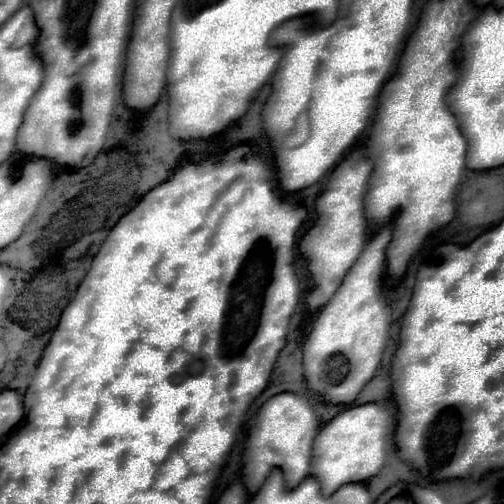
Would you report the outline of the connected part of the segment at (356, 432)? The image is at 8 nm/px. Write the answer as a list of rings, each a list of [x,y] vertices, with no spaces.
[[[363,404],[339,412],[329,424],[321,428],[313,444],[311,476],[321,484],[321,494],[331,496],[343,484],[369,482],[385,462],[387,434],[395,416],[381,404]]]

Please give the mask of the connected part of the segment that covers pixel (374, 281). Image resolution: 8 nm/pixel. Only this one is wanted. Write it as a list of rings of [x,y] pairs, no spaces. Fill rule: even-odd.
[[[391,228],[379,230],[351,272],[343,278],[339,292],[329,300],[327,308],[319,312],[303,346],[303,372],[309,388],[323,396],[327,404],[351,404],[361,388],[375,376],[387,340],[391,310],[383,300],[383,270],[385,248],[391,240]]]

